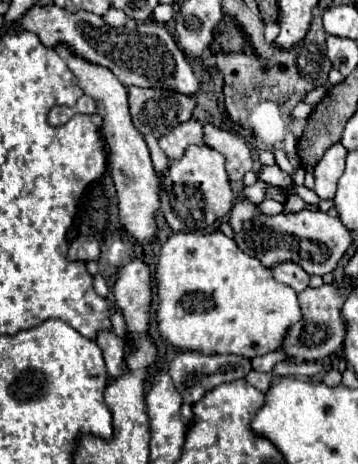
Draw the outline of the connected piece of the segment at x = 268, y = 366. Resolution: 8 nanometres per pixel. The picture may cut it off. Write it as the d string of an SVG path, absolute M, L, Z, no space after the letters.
M269 352L269 354L265 354L265 356L255 356L253 360L251 360L251 368L253 370L257 370L257 372L271 372L273 370L273 358L275 358L275 362L281 362L281 360L285 360L287 356L283 354L283 352Z

